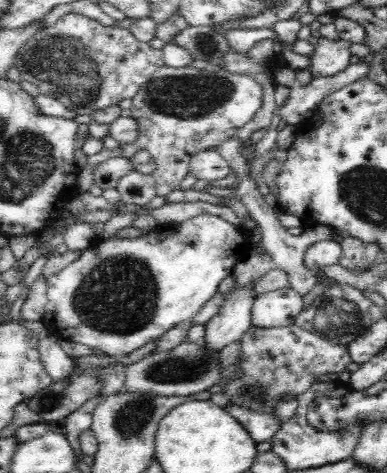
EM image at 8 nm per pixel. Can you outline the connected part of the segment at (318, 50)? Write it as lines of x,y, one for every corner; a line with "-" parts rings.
309,37
307,39
313,46
313,53
308,57
310,66
309,73
313,78
331,77
343,71
352,56
349,51
350,42
345,40
327,40

